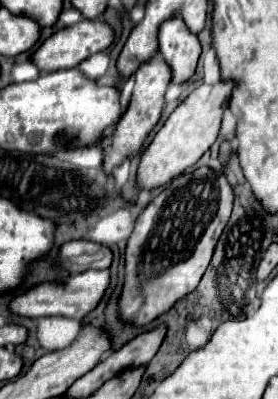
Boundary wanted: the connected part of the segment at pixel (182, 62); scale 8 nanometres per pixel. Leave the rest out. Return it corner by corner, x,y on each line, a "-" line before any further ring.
169,17
159,27
159,51
173,71
173,83
183,83
195,73
201,43
181,17

